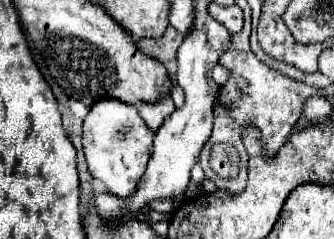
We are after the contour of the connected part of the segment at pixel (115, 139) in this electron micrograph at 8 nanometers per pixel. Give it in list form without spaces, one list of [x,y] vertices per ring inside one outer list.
[[[102,99],[92,105],[84,119],[84,153],[88,171],[100,179],[112,195],[126,199],[136,193],[136,183],[144,175],[144,167],[152,155],[154,133],[148,129],[144,119],[138,115],[134,105],[120,103],[118,99]]]

